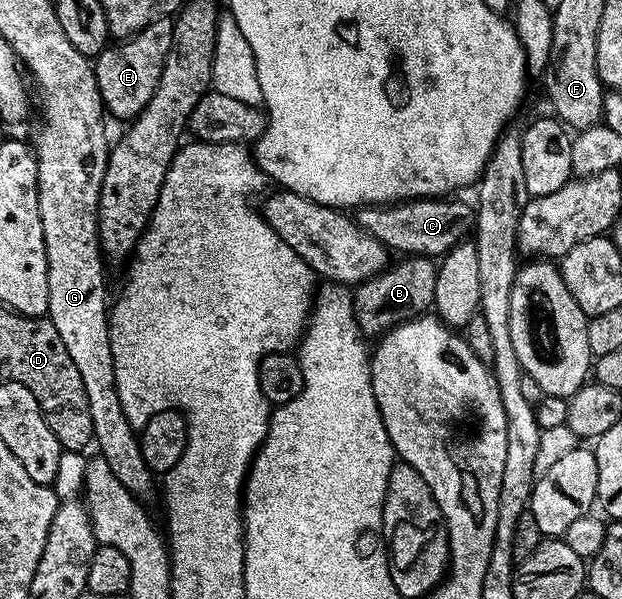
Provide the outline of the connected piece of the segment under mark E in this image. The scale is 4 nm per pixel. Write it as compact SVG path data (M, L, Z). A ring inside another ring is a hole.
M169 16L162 17L146 29L118 43L115 49L105 48L96 57L94 74L98 77L102 104L111 114L114 112L118 117L133 119L150 102L174 48L174 27L175 22Z

